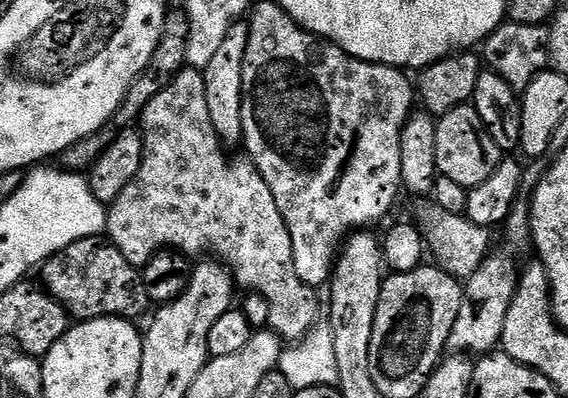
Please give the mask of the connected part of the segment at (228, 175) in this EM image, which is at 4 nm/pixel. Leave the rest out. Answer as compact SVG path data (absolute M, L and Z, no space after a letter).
M181 77L174 79L171 86L167 89L163 89L163 93L151 97L149 104L145 106L140 113L139 130L143 140L141 149L141 168L139 169L137 176L131 181L131 185L127 185L127 189L123 189L123 193L119 193L117 200L108 204L108 242L114 243L127 257L127 261L131 261L131 265L138 269L144 268L145 263L151 261L151 257L156 255L157 252L166 249L180 251L181 254L190 257L201 255L204 251L214 251L214 253L218 255L214 256L232 271L233 278L238 288L247 287L245 289L248 289L250 292L262 294L270 303L269 320L267 322L268 326L280 335L282 340L291 343L296 342L307 332L310 332L319 319L319 313L317 313L318 292L314 290L314 288L308 287L303 281L299 281L299 273L295 273L295 261L293 260L293 250L291 249L291 233L283 221L283 213L279 213L279 205L275 205L275 197L271 197L271 189L267 185L267 181L263 181L263 177L252 159L248 157L242 157L242 159L228 159L228 157L225 156L226 148L223 146L221 138L217 136L217 133L213 128L211 113L207 113L207 105L205 104L202 84L198 82L198 80L196 83L193 79L184 79L185 78Z

